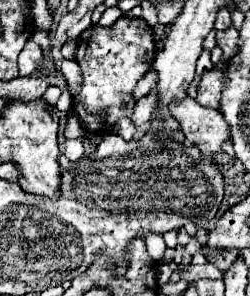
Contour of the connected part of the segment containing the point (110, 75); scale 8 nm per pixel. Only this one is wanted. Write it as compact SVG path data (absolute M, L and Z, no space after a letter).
M129 17L117 19L117 23L111 27L91 25L77 37L75 59L83 71L83 87L81 87L81 93L73 99L73 109L79 115L79 119L87 131L107 135L119 117L131 117L131 113L133 113L135 101L131 97L131 91L133 91L135 83L151 69L153 59L155 59L153 29L143 19L129 19Z

